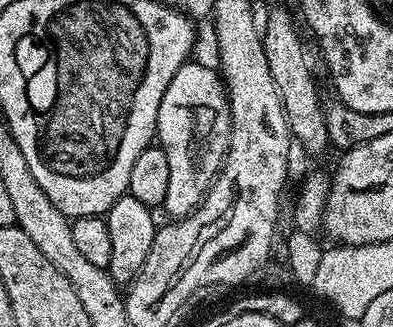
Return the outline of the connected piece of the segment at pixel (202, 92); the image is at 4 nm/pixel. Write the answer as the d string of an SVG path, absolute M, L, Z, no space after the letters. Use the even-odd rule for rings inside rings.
M186 61L179 73L171 77L171 85L167 85L163 101L159 101L155 139L167 153L167 197L163 211L169 217L188 217L201 205L229 152L231 109L225 80L216 70L193 62Z

